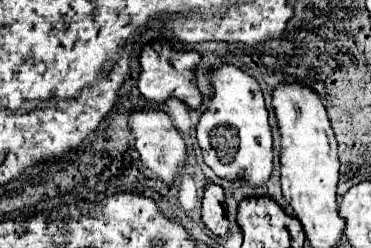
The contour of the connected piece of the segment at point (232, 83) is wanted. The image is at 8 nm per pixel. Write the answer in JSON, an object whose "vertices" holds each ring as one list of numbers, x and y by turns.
{"vertices":[[222,63,220,67,210,69,208,81,212,85,212,97,196,125,196,141,202,149,204,163,222,179,232,181,232,179,238,179,242,173,248,185,254,185,254,187,264,185,272,173,272,133,270,133,268,111,266,111,262,89,260,89,258,81,230,63]]}

